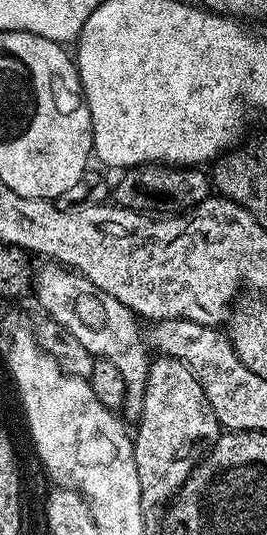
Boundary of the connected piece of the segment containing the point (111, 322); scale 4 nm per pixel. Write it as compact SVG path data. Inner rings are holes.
M61 264L42 265L46 266L40 267L34 274L34 294L42 305L42 314L68 328L95 359L111 362L116 364L116 368L120 368L126 393L124 414L127 419L130 417L130 420L137 420L142 414L146 381L152 361L152 354L146 351L146 346L142 343L138 315L132 313L124 304L120 304L116 296L96 288L92 280L88 280L78 271Z

